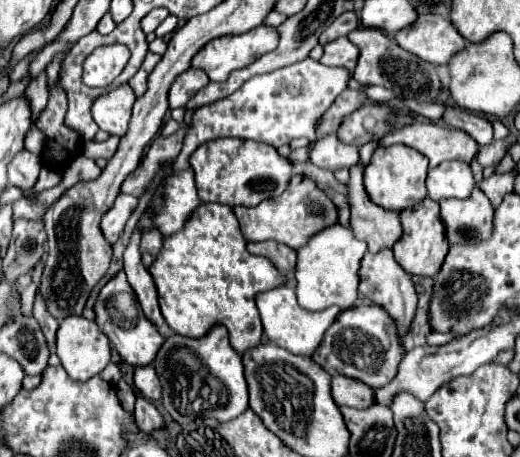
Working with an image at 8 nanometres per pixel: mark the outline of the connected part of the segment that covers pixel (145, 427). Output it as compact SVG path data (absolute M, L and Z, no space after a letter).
M137 397L137 401L135 401L135 423L141 431L153 433L155 429L163 427L163 417L153 403L149 403L145 397Z

